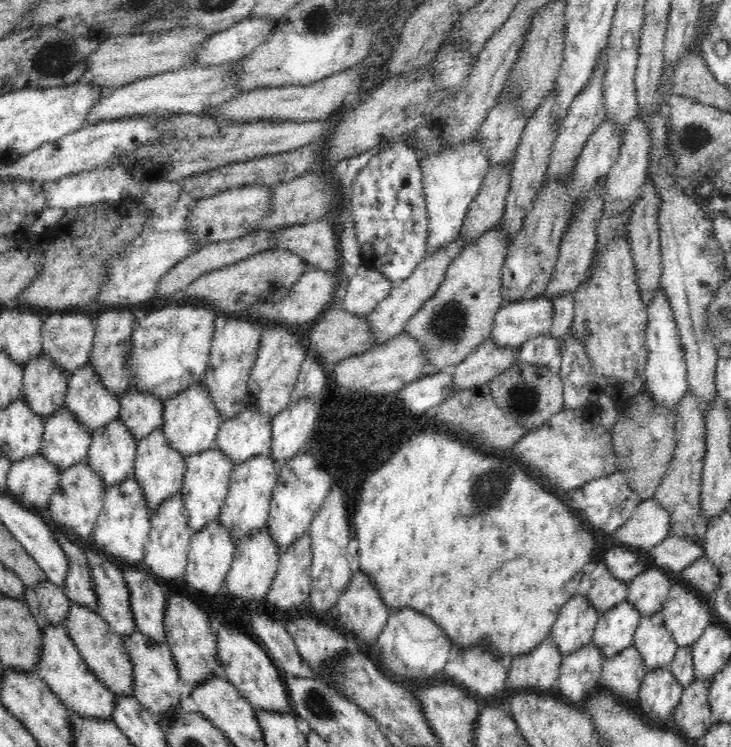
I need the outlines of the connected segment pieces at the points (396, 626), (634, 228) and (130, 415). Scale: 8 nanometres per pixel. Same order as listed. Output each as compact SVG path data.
M404 608L394 616L390 613L376 645L368 650L368 653L383 672L388 672L388 675L400 678L402 682L408 680L413 684L423 685L444 670L454 651L452 642L442 632L442 628L432 622L432 618L412 612L410 608Z
M648 172L648 180L642 186L642 194L636 206L632 208L630 225L627 227L627 237L630 239L629 247L631 248L634 266L636 267L636 278L640 287L642 302L648 307L652 298L656 296L658 288L661 288L662 263L661 263L661 242L659 240L659 227L657 221L657 212L661 205L661 198L651 181L651 174Z
M136 387L128 388L119 397L119 419L128 427L138 441L146 438L163 423L163 400L152 394L140 392Z

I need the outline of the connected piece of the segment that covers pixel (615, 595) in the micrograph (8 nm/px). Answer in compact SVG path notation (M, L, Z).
M604 560L596 563L596 569L592 572L592 588L588 592L592 608L600 615L609 612L620 602L627 600L626 590L628 591L628 585L614 579Z

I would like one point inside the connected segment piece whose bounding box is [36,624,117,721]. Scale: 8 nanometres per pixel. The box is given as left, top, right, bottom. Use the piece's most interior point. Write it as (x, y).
(62, 667)

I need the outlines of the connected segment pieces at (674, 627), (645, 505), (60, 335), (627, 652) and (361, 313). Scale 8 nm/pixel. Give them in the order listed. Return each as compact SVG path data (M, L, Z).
M671 584L660 613L678 647L691 648L704 635L713 618L706 598L683 584Z
M646 498L613 537L618 544L645 553L669 535L670 527L668 512L655 498Z
M54 313L43 322L42 353L53 360L65 376L89 363L95 336L90 316Z
M630 646L614 658L604 660L599 687L623 702L637 701L646 673L640 652L634 646Z
M362 263L349 278L343 307L355 317L365 317L388 296L392 287L379 270Z

